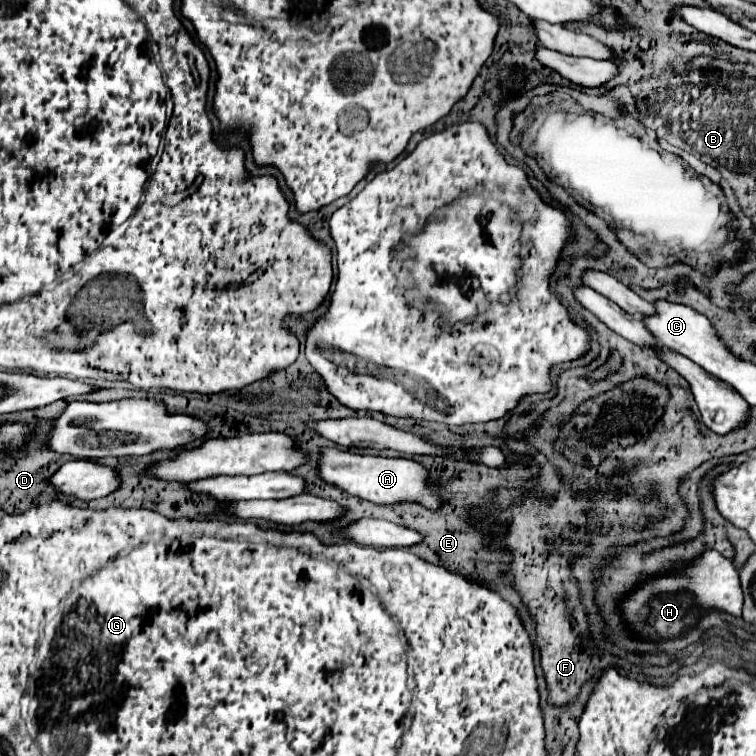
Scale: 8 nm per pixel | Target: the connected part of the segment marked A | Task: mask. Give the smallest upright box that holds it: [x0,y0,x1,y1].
[317,447,441,509]

